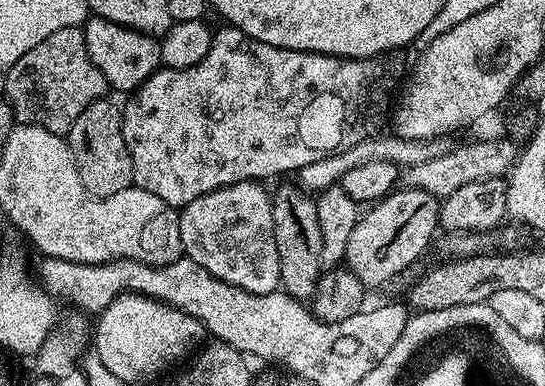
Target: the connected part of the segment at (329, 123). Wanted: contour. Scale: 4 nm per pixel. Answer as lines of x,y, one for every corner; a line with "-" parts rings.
222,26
215,31
210,38
208,54
196,66
188,66
184,70
161,67
149,76
146,81
132,93
129,93
127,104
121,105
122,129
124,130
124,142
128,146
128,154
132,158
132,170
134,171
134,184
139,188
148,190
148,194
156,194
156,198
164,198
176,209
183,209
196,198
208,194
217,188
223,188
229,184
235,184
241,180
257,180
266,182
269,176
282,176
285,172
297,173
299,168
308,166
308,162
320,162
320,158
328,158
334,152
343,152
356,142
368,140
379,131
382,123
387,123
388,113
392,108
392,97
399,87
402,76
402,60
398,52
387,52
384,56
372,58
344,58
343,56
325,56
315,52
301,52
300,50
288,50
268,46
268,42
260,42
239,28

